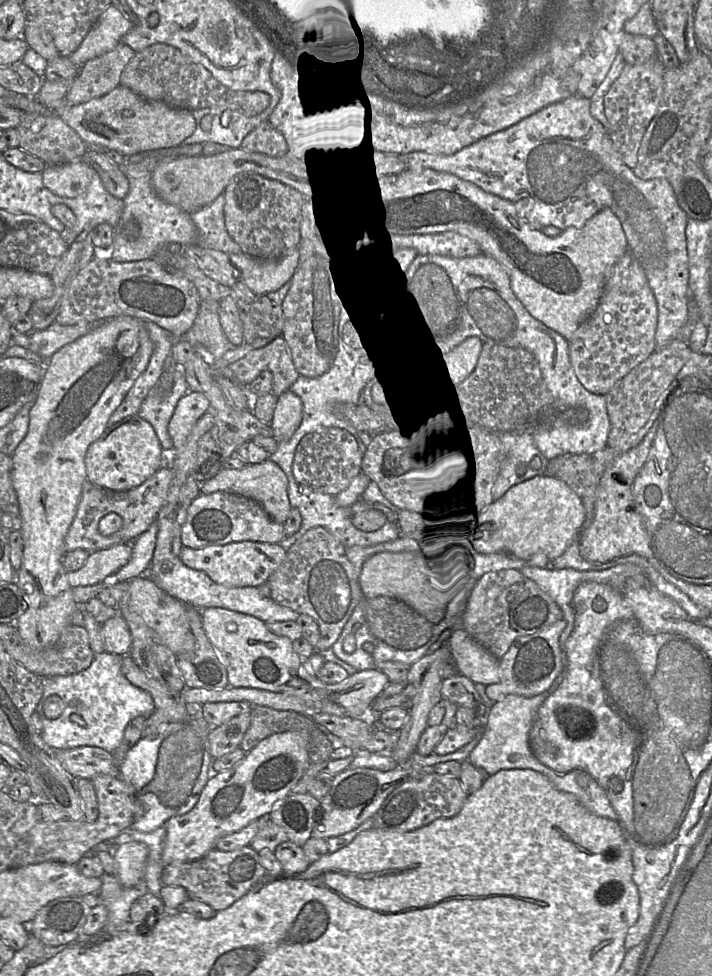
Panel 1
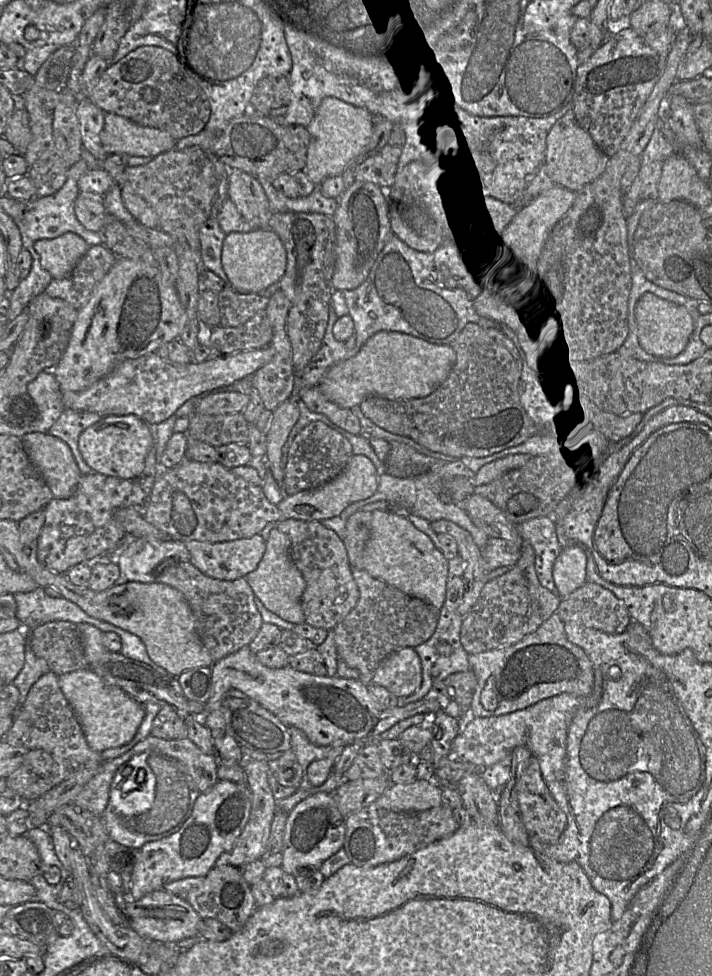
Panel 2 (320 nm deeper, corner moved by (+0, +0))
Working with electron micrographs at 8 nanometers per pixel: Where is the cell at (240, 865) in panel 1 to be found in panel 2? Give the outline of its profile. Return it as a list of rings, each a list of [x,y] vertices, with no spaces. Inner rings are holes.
[[[232,865],[214,866],[203,876],[186,877],[164,884],[164,890],[189,902],[203,918],[213,918],[233,933],[240,931],[256,909],[251,885],[244,879],[241,868]]]

